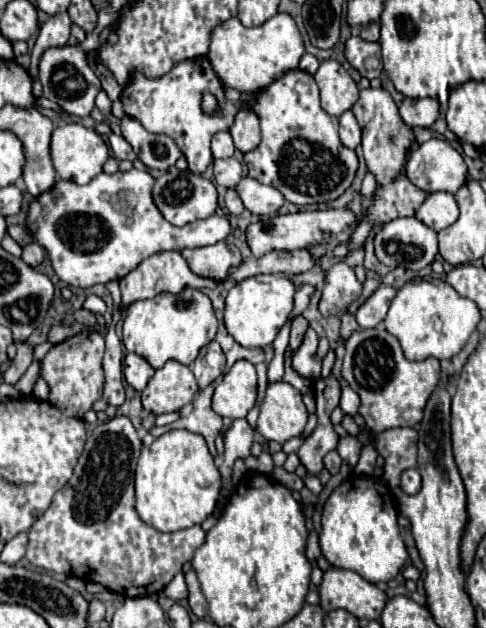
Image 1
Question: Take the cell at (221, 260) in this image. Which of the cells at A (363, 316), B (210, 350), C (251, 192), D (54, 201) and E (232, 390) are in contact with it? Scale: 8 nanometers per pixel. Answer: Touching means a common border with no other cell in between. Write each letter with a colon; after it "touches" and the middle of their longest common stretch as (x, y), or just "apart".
A: apart
B: apart
C: apart
D: touches (204, 246)
E: apart

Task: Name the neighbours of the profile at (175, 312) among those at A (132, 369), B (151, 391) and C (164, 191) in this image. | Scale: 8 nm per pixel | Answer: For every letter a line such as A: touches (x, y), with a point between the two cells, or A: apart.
A: touches (143, 358)
B: touches (173, 360)
C: apart

